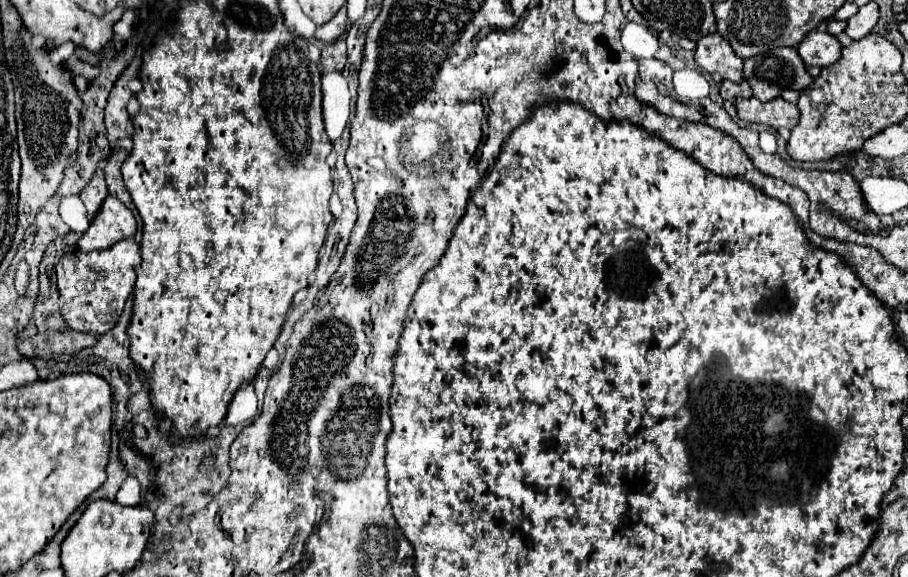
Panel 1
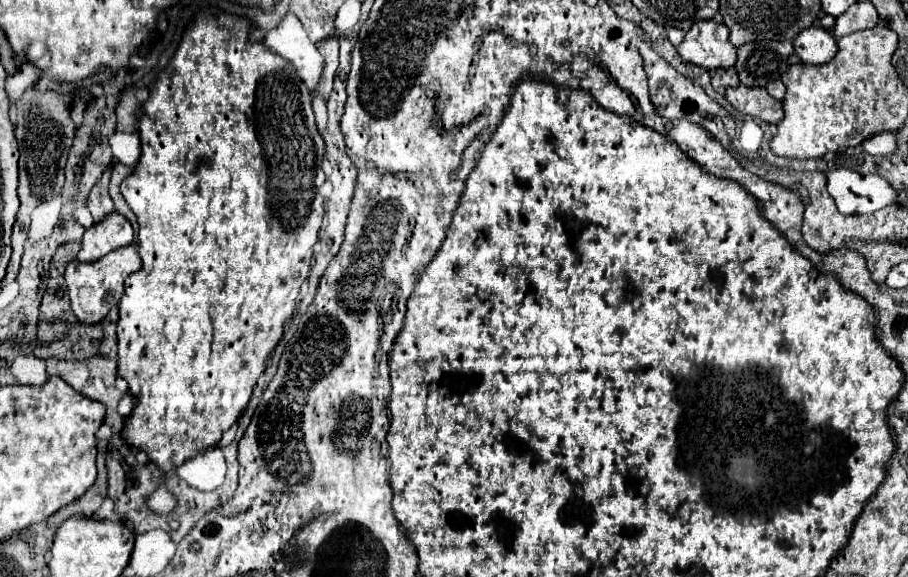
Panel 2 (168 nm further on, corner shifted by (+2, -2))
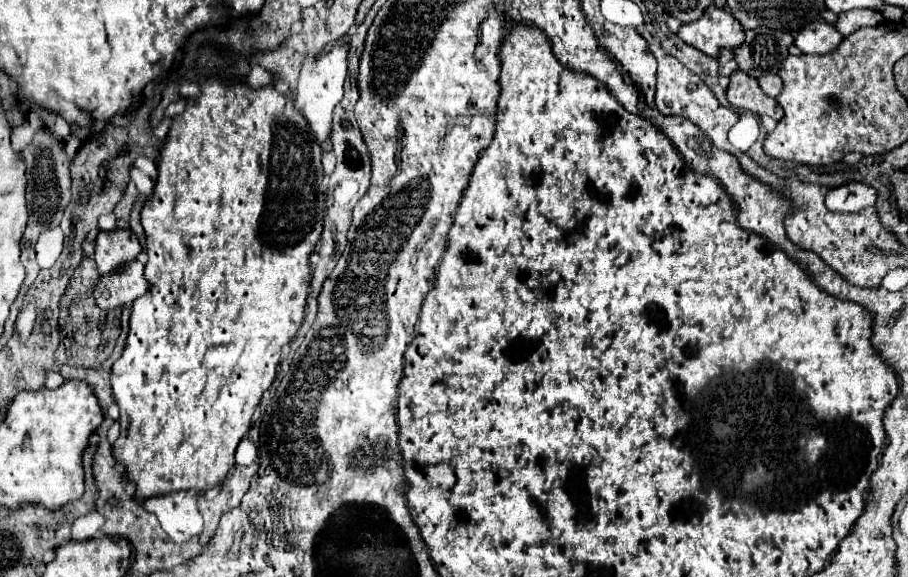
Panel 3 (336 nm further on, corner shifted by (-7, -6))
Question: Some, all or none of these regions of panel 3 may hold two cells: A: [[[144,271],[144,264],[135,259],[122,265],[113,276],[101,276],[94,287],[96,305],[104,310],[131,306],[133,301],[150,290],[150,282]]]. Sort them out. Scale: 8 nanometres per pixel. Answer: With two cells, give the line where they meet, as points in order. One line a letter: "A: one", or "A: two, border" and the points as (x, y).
A: one

